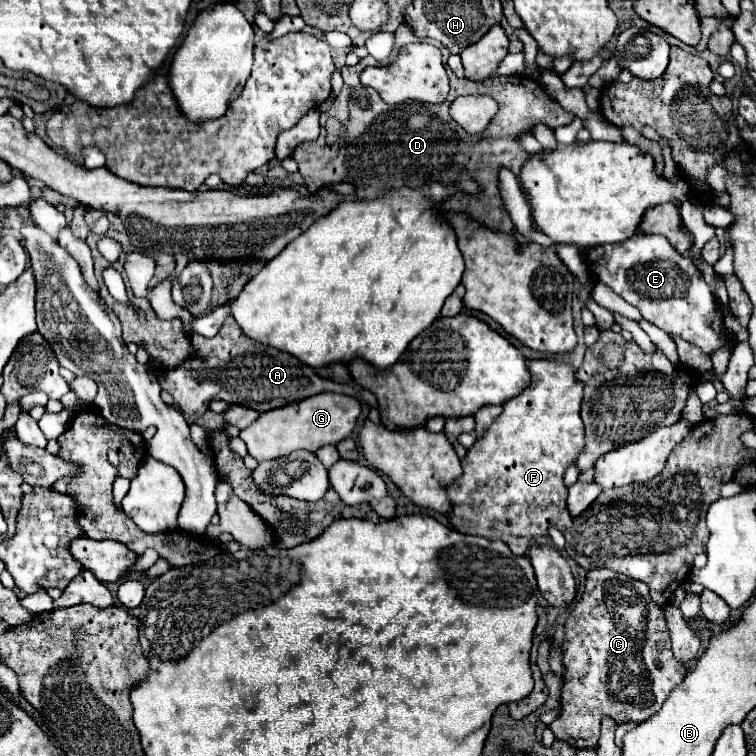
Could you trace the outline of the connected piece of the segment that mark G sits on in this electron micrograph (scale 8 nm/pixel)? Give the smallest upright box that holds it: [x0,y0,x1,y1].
[241,392,361,460]

